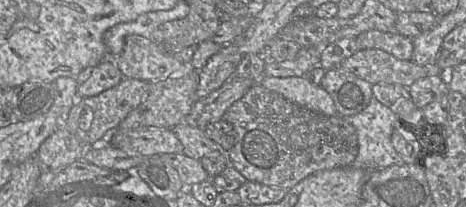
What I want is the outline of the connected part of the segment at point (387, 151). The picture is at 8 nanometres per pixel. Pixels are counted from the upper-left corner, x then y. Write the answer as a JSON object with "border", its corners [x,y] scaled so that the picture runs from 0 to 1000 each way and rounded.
{"border":[[[800,469],[792,507],[760,560],[732,560],[753,599],[768,662],[768,739],[758,812],[800,826],[865,792],[839,691],[839,652],[856,618],[856,575],[841,527]]]}

